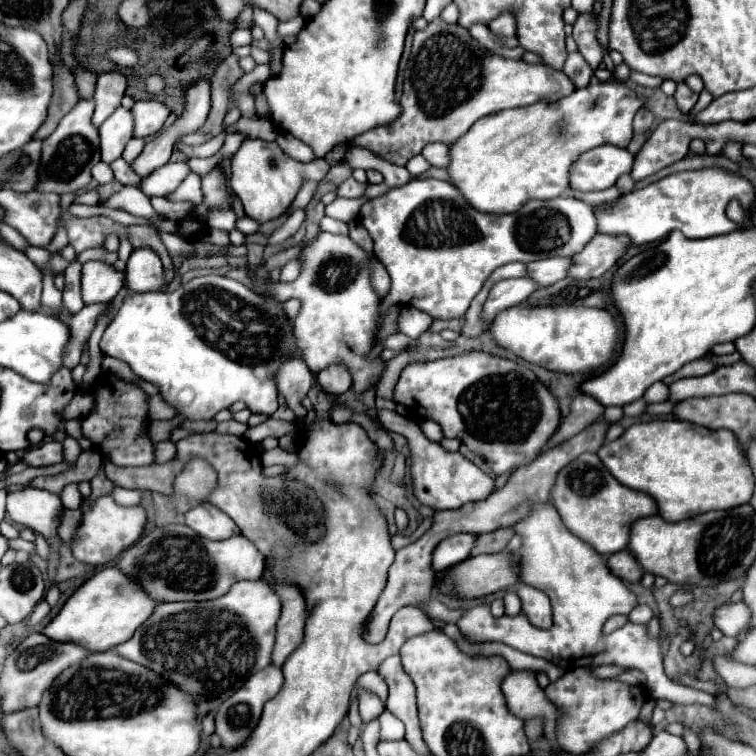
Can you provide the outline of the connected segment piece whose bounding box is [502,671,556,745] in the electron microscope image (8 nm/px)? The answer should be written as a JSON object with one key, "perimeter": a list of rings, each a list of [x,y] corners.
{"perimeter":[[[512,671],[506,675],[502,681],[502,693],[506,697],[508,709],[520,717],[520,719],[530,719],[530,717],[544,717],[546,723],[546,737],[556,745],[554,741],[554,719],[556,719],[556,709],[554,705],[546,699],[544,691],[536,683],[536,673],[534,671]]]}

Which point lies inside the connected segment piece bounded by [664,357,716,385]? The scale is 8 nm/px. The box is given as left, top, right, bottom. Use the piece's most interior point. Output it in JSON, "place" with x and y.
{"place":[704,366]}

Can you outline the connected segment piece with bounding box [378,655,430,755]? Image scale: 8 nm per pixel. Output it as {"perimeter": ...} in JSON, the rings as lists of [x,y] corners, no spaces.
{"perimeter":[[[400,655],[388,657],[380,663],[378,673],[388,681],[390,695],[386,701],[386,709],[390,709],[404,725],[406,725],[406,741],[418,755],[430,755],[430,749],[426,747],[426,741],[422,739],[418,711],[416,711],[416,687],[412,679],[406,675],[400,663]]]}

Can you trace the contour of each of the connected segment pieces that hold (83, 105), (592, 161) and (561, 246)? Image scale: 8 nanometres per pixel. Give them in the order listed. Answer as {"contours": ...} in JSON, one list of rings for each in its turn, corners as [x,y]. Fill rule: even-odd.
{"contours":[[[[78,101],[76,107],[62,117],[56,131],[48,139],[44,139],[36,191],[58,193],[58,195],[76,193],[80,189],[86,189],[86,185],[92,181],[90,169],[100,161],[98,129],[90,123],[92,111],[94,111],[92,101]]],[[[602,145],[586,151],[570,169],[570,187],[580,193],[602,191],[616,183],[622,173],[632,169],[634,155],[614,145]]],[[[414,179],[414,181],[408,181],[400,187],[392,187],[388,189],[384,195],[376,197],[376,199],[370,199],[366,201],[362,207],[360,207],[360,223],[366,227],[366,231],[370,233],[372,241],[374,241],[374,255],[384,263],[386,271],[390,273],[390,291],[388,295],[380,301],[380,319],[378,319],[378,325],[382,325],[384,321],[384,315],[388,311],[390,305],[411,305],[421,311],[424,311],[433,319],[450,319],[450,317],[460,317],[466,313],[466,309],[470,307],[470,301],[478,295],[478,291],[482,289],[484,281],[490,277],[490,273],[502,265],[508,265],[508,263],[514,263],[514,261],[520,261],[520,263],[530,263],[530,261],[538,261],[538,259],[546,259],[546,257],[568,257],[568,255],[574,255],[578,251],[582,251],[582,247],[596,235],[596,219],[594,219],[594,211],[590,205],[586,205],[584,201],[580,199],[574,199],[574,197],[556,197],[556,199],[550,199],[550,201],[530,201],[526,203],[518,213],[514,215],[482,215],[478,211],[474,211],[466,201],[464,197],[458,193],[456,187],[452,187],[448,181],[438,181],[438,179]]]]}

